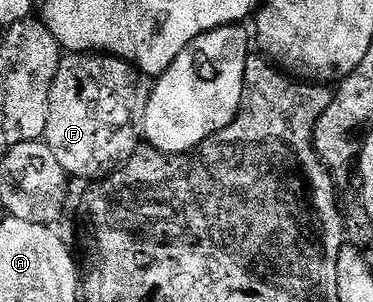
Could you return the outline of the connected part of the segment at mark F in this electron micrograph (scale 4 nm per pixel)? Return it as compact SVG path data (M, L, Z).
M71 52L60 57L57 76L49 92L49 120L45 141L49 148L53 148L53 156L57 156L57 161L61 163L61 168L65 168L68 176L86 180L106 178L135 153L141 142L143 117L152 85L152 75L138 70L124 58L102 52Z

